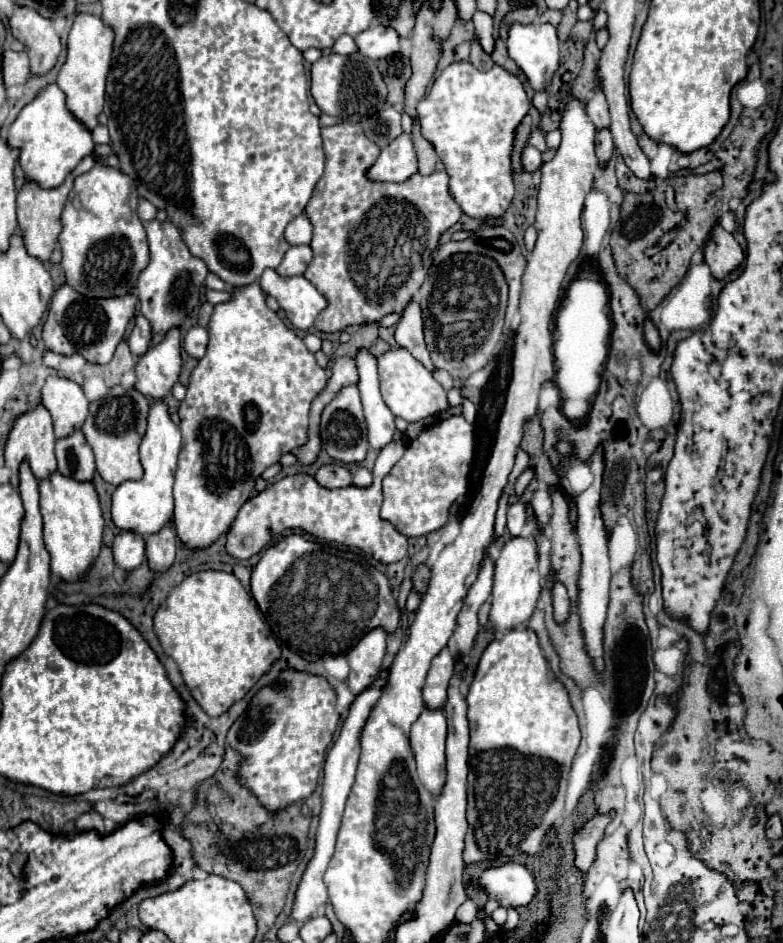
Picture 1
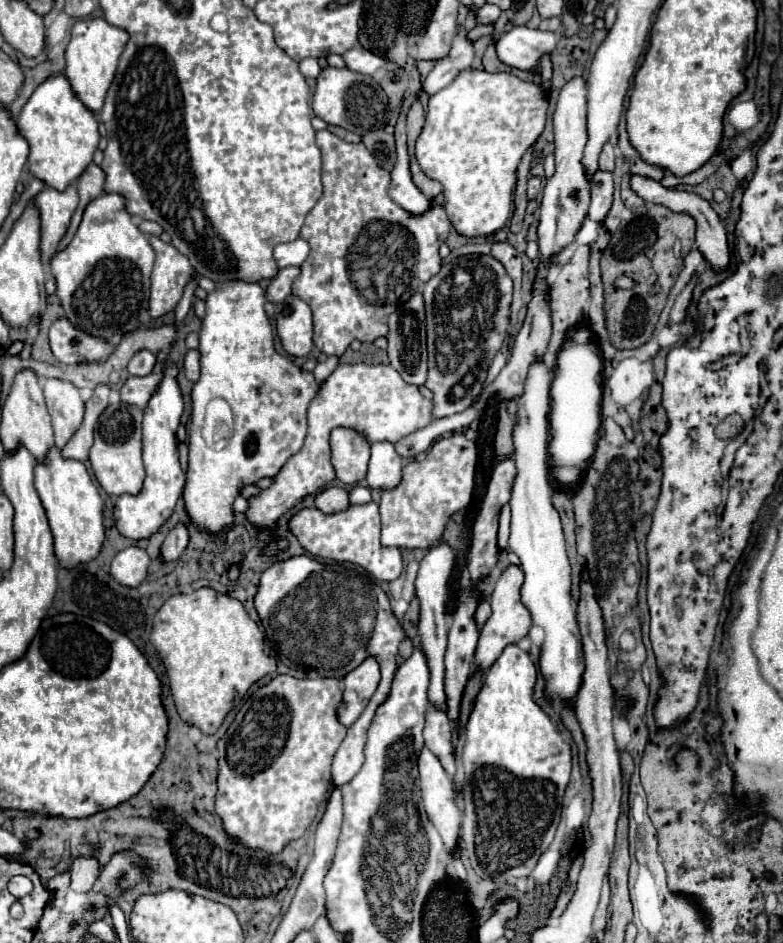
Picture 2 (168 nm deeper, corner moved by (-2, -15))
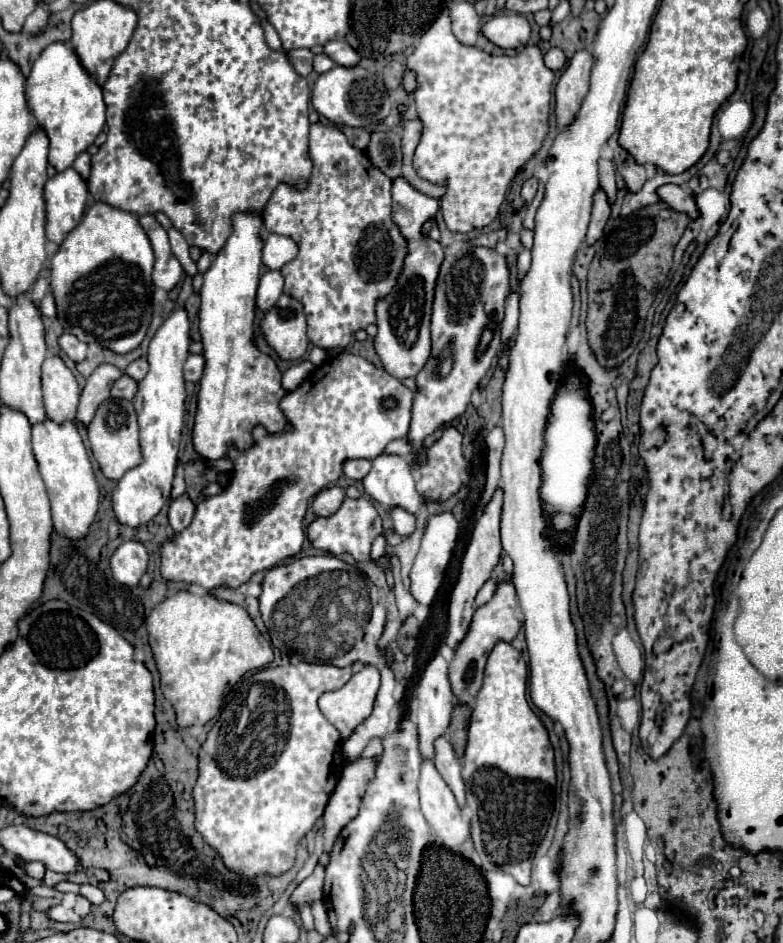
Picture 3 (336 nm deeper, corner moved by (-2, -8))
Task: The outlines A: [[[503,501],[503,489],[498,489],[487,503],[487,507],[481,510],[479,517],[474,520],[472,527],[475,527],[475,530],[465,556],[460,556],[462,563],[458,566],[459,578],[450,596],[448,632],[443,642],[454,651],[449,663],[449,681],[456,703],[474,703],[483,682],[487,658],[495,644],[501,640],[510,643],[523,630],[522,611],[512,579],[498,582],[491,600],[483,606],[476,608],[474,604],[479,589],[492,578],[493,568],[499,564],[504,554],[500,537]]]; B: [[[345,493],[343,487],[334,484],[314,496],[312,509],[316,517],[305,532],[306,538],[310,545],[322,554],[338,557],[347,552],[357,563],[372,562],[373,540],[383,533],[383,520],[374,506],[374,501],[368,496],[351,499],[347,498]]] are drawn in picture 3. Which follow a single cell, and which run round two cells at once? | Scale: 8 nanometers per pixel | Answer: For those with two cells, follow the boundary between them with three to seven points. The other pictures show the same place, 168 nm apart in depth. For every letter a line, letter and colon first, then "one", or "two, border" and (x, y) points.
A: two, border (476, 608), (466, 634), (454, 650)
B: two, border (345, 496), (342, 504), (333, 513), (325, 516), (316, 516)

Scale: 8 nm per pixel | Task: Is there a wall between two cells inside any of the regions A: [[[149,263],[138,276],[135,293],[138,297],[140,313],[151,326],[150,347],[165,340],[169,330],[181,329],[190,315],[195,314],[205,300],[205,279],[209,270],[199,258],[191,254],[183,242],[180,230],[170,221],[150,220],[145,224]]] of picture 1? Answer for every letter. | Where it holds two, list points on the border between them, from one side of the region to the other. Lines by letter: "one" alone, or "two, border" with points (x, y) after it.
A: one

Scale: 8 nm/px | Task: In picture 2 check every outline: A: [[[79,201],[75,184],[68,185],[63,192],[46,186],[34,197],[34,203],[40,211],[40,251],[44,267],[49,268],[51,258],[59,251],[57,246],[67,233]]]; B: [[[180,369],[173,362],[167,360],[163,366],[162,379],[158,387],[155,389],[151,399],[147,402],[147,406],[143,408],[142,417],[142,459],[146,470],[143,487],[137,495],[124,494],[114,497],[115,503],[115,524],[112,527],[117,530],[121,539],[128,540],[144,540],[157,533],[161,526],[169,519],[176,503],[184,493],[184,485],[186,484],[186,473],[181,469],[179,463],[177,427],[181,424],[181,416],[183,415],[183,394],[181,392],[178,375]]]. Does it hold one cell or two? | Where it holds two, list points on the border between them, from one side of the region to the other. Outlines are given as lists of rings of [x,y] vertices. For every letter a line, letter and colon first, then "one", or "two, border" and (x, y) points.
A: one
B: one

